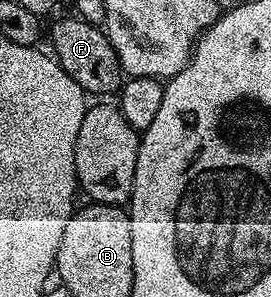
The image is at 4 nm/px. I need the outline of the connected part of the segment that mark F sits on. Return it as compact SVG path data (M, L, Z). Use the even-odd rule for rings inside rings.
M80 17L61 19L53 28L48 28L47 39L53 42L52 54L57 64L64 69L67 77L75 81L93 97L109 97L109 94L120 92L123 82L121 62L111 45L109 36L96 23L88 23Z

